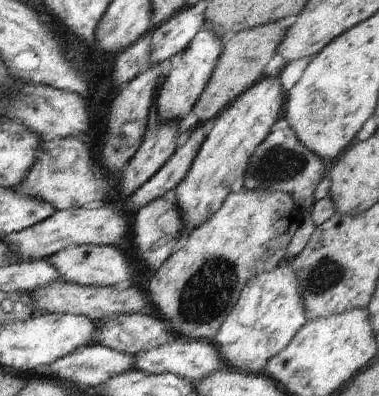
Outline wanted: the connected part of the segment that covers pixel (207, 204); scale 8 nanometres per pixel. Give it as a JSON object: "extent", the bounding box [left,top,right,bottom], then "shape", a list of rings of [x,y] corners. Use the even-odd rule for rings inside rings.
{"extent":[175,76,285,239],"shape":[[[263,76],[214,118],[210,134],[199,148],[184,180],[176,187],[175,203],[181,212],[183,239],[224,204],[225,198],[231,193],[232,184],[244,174],[255,148],[271,133],[272,125],[283,116],[285,100],[279,78]]]}

